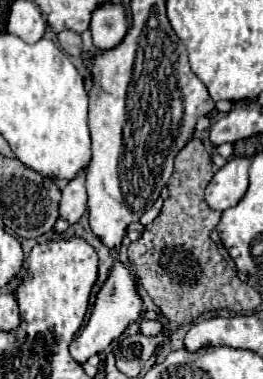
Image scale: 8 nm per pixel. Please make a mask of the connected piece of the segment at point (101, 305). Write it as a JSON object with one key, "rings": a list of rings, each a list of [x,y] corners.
{"rings":[[[115,263],[113,269],[111,269],[111,275],[109,279],[105,281],[105,285],[101,287],[99,295],[97,295],[97,301],[95,301],[95,309],[85,325],[85,329],[75,337],[75,341],[71,343],[71,357],[79,363],[85,363],[91,355],[103,351],[111,341],[115,341],[133,321],[139,319],[141,315],[141,307],[143,307],[143,301],[141,297],[137,295],[137,289],[135,289],[135,281],[133,281],[133,273],[127,265],[123,263]]]}

